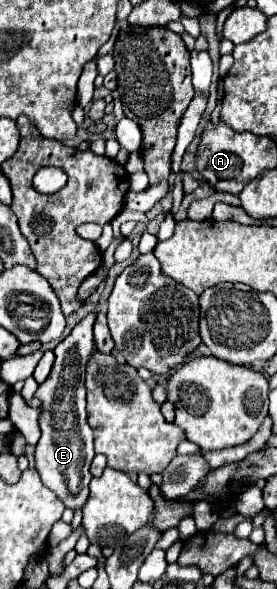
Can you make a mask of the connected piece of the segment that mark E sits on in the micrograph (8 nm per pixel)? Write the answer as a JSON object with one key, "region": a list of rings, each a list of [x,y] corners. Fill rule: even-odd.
{"region":[[[97,311],[89,313],[73,331],[55,347],[55,363],[49,377],[39,385],[35,397],[41,401],[39,427],[41,439],[35,445],[35,467],[45,487],[49,487],[69,509],[81,509],[89,497],[89,465],[95,457],[93,431],[85,413],[85,365],[95,353],[93,323]]]}

